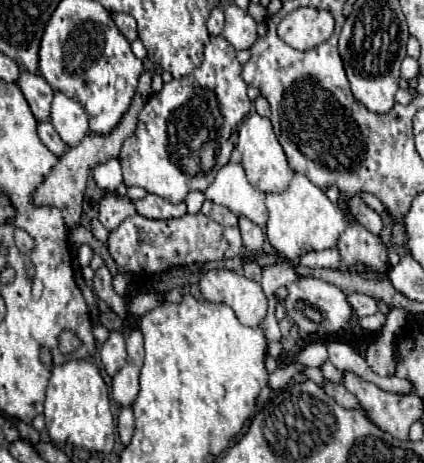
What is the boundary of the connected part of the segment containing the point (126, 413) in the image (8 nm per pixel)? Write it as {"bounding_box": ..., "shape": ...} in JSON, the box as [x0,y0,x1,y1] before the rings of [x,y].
{"bounding_box":[118,408,134,446],"shape":[[[122,408],[120,410],[120,416],[118,416],[118,432],[120,432],[122,444],[128,446],[132,434],[134,434],[134,414],[132,414],[132,408]]]}

